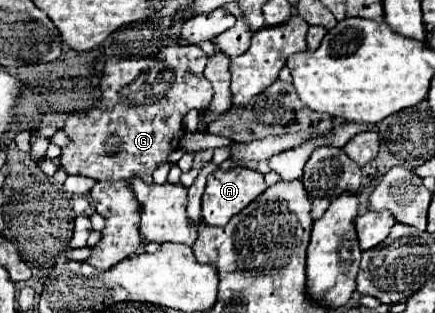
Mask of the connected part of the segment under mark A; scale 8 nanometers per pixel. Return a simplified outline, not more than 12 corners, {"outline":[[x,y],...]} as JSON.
{"outline":[[246,167],[214,171],[202,195],[202,219],[222,227],[266,191]]}

